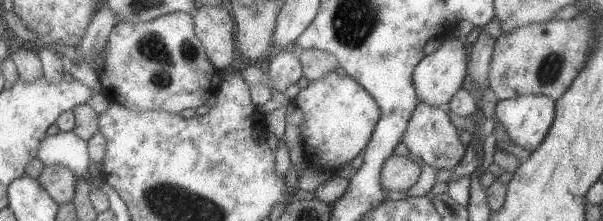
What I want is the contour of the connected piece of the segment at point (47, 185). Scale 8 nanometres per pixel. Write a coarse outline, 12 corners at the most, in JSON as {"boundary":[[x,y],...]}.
{"boundary":[[62,165],[37,179],[59,205],[73,200],[77,178]]}

